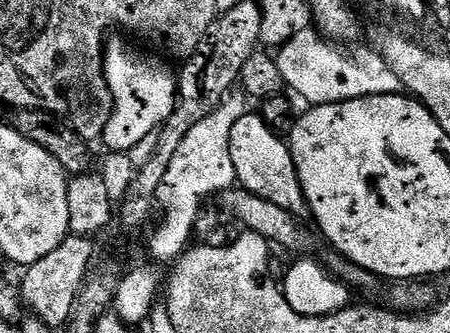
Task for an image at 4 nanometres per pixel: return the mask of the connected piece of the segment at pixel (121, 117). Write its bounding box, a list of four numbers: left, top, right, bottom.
[103,39,177,153]

